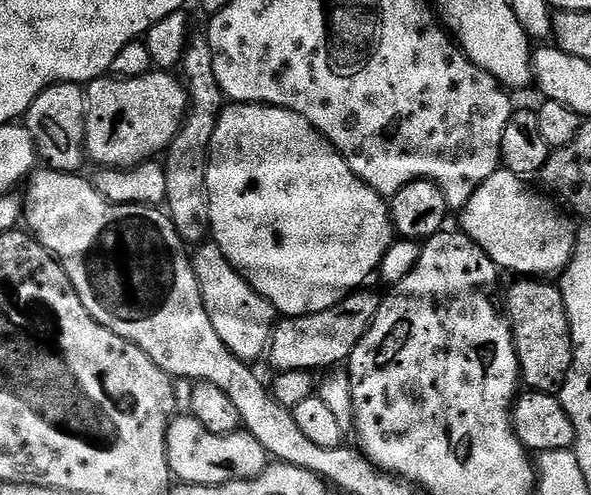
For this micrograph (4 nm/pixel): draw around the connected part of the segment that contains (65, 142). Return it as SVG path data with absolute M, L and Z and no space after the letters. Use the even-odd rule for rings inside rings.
M61 82L47 87L30 105L28 114L22 120L22 126L32 138L37 156L43 161L45 159L48 162L45 164L51 170L76 173L86 163L84 114L87 108L86 91L81 84Z

